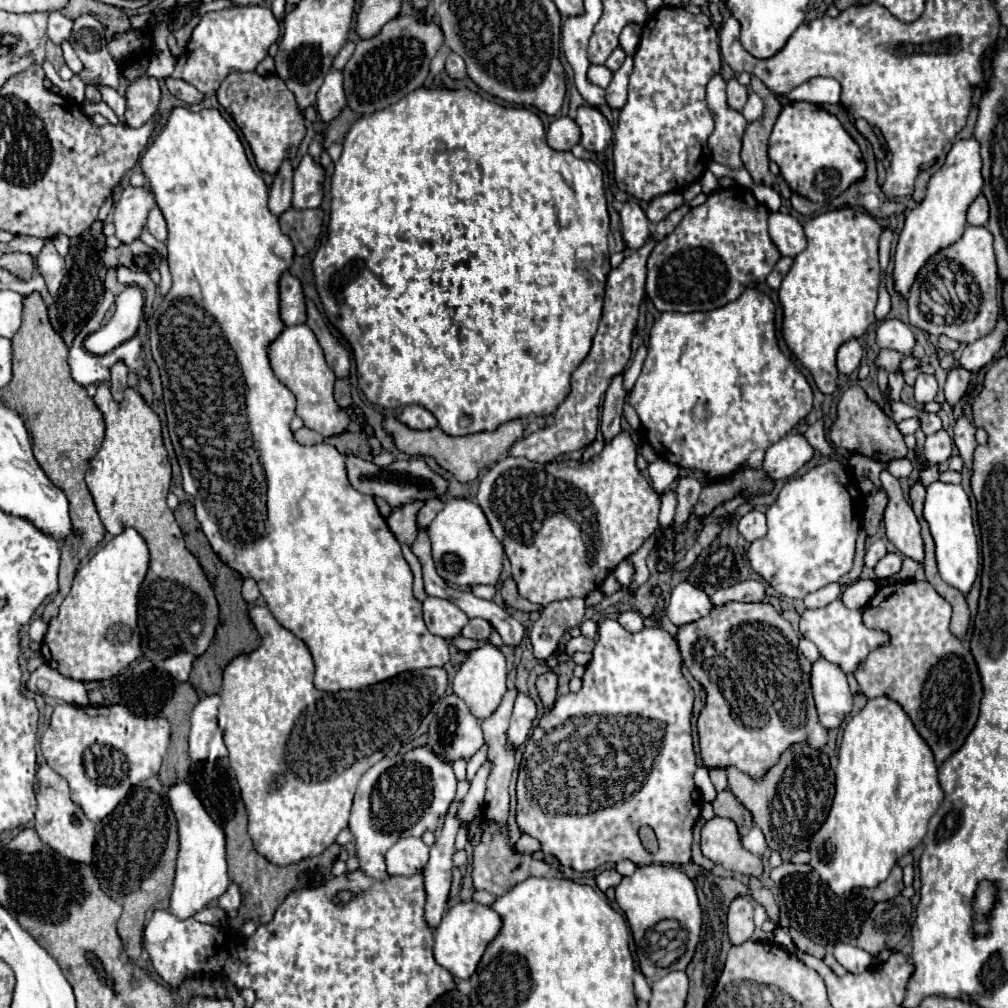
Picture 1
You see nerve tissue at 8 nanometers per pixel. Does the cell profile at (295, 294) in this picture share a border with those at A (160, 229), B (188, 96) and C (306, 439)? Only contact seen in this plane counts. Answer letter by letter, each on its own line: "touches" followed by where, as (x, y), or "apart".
A: apart
B: apart
C: apart

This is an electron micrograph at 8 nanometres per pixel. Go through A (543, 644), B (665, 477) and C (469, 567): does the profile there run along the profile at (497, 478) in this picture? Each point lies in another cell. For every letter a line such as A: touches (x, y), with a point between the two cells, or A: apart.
A: touches (563, 599)
B: touches (652, 486)
C: touches (490, 525)

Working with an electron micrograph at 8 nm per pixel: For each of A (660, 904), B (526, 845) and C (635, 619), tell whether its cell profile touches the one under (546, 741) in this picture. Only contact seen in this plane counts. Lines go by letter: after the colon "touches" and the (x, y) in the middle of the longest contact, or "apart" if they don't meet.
A: touches (658, 863)
B: touches (534, 837)
C: touches (628, 629)

